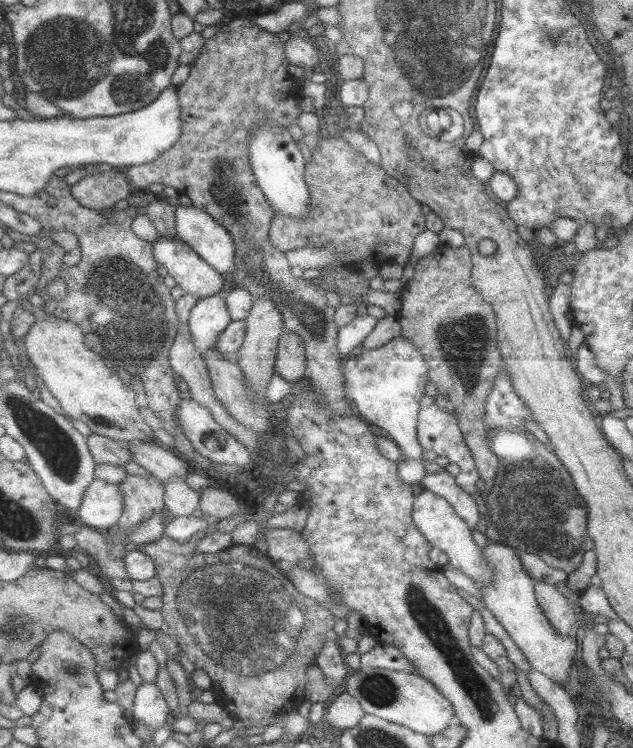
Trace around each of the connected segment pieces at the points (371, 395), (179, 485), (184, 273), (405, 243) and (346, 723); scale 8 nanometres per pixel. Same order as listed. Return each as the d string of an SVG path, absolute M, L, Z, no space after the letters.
M399 335L385 346L364 349L359 356L346 358L343 373L347 377L345 393L359 416L389 432L389 437L401 448L406 459L421 460L424 448L417 434L418 422L430 376L428 362L419 348Z
M181 478L165 482L166 508L173 517L193 517L201 509L202 494Z
M159 236L153 242L154 255L159 264L175 278L176 284L186 294L199 296L201 299L223 294L225 278L211 263L203 259L190 244L173 236Z
M319 138L316 148L311 149L313 152L312 160L309 161L306 166L306 181L307 185L309 185L309 189L311 189L311 202L309 202L309 205L311 205L311 212L309 212L307 218L303 218L303 220L301 220L301 218L287 216L287 214L283 214L283 212L277 212L273 223L271 224L270 239L274 243L275 248L279 248L279 250L284 253L288 250L305 247L331 247L331 249L335 249L335 251L337 251L337 260L335 260L333 264L329 264L329 266L320 269L323 271L319 277L319 289L330 292L332 288L335 288L339 298L342 296L354 295L356 296L355 304L357 304L357 306L360 303L369 306L369 304L365 302L365 297L367 297L367 294L372 288L370 286L370 280L366 279L360 271L358 262L367 260L368 262L373 262L378 268L383 266L383 264L405 265L409 260L409 256L411 256L411 252L413 252L413 245L417 242L417 237L427 230L427 216L425 215L425 212L423 212L423 208L421 208L422 202L418 198L415 198L408 186L405 186L400 179L391 176L381 164L371 162L371 160L365 158L357 148L353 148L353 146L347 144L347 142L327 142L327 140L324 139L325 138Z
M345 691L330 701L325 723L346 731L355 728L366 713L359 699L349 691Z

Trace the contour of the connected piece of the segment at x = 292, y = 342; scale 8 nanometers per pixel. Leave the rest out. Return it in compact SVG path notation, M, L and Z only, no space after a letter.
M285 331L281 337L276 370L285 380L295 383L307 376L308 360L303 337L299 333Z

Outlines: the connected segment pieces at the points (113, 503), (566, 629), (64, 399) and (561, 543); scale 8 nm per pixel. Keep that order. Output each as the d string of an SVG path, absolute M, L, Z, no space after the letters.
M95 479L77 512L84 525L113 531L126 510L126 496L119 483Z
M534 581L534 595L556 634L566 638L579 637L580 629L573 608L567 604L566 598L557 591L555 585Z
M49 315L48 319L37 320L25 334L21 350L30 357L40 384L58 400L65 415L80 420L95 434L128 443L141 441L158 443L155 428L141 416L143 400L137 396L130 384L125 384L103 358L89 350L83 328L73 320Z
M486 428L486 438L489 442L490 450L495 453L498 458L499 470L495 470L495 477L493 480L493 486L490 490L483 494L484 502L487 508L486 522L491 524L493 528L498 531L501 538L501 542L505 545L512 547L516 552L525 552L537 556L542 562L545 562L550 568L565 572L567 575L579 568L583 554L588 550L593 549L593 541L586 534L587 519L587 506L583 503L583 500L578 496L576 488L570 477L568 470L561 464L558 456L548 446L545 446L542 442L529 433L525 428Z

